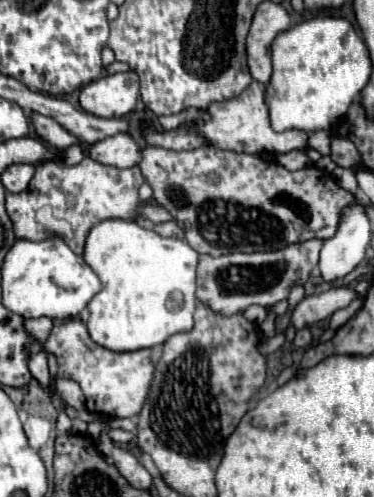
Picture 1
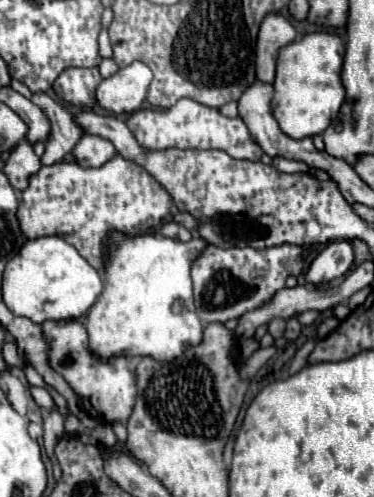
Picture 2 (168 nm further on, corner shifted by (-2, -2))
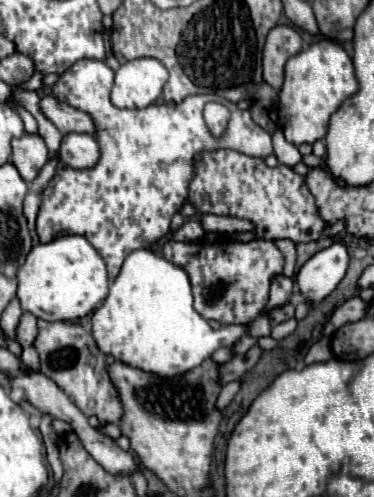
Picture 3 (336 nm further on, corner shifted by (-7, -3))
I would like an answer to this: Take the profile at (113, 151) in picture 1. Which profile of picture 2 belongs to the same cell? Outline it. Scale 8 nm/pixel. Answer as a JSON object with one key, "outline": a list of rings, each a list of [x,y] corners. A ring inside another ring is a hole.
{"outline":[[[83,135],[71,151],[75,163],[79,163],[81,167],[101,167],[115,153],[117,151],[113,143],[107,139],[99,139],[97,135]]]}

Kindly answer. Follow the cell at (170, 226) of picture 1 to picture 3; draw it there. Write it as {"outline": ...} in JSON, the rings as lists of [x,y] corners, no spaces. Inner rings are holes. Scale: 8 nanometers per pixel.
{"outline":[[[188,220],[188,222],[184,222],[184,224],[172,234],[172,238],[174,238],[176,242],[198,242],[198,240],[202,240],[204,234],[206,234],[206,232],[202,230],[202,226],[200,226],[198,220]]]}

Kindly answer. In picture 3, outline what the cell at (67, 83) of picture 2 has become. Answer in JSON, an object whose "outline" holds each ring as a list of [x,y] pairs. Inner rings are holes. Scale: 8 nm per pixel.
{"outline":[[[78,60],[72,68],[68,68],[58,78],[58,82],[52,86],[52,94],[60,102],[76,106],[94,118],[96,132],[100,132],[100,150],[102,150],[102,158],[98,164],[114,164],[114,188],[112,188],[112,178],[108,178],[108,172],[102,174],[102,170],[104,170],[102,166],[94,166],[90,170],[74,170],[68,166],[60,166],[56,170],[54,178],[48,182],[48,188],[44,188],[44,192],[42,192],[42,204],[40,204],[38,218],[36,218],[36,234],[38,234],[40,242],[48,242],[64,232],[86,236],[88,242],[104,258],[110,280],[114,280],[118,276],[122,262],[130,252],[140,250],[140,248],[150,248],[156,240],[160,240],[162,236],[168,234],[172,216],[184,206],[186,196],[188,196],[188,182],[194,174],[194,154],[198,154],[202,150],[218,150],[218,148],[238,150],[246,156],[256,156],[256,158],[266,158],[268,154],[272,154],[270,134],[264,132],[252,120],[248,110],[240,110],[236,104],[232,104],[220,96],[198,94],[198,96],[188,96],[188,98],[184,98],[184,102],[174,104],[174,106],[154,104],[144,110],[120,110],[110,102],[112,82],[114,82],[114,72],[108,66],[104,66],[104,62]],[[210,100],[224,104],[232,114],[228,128],[220,138],[210,134],[210,130],[202,118],[204,104],[208,104]]]}

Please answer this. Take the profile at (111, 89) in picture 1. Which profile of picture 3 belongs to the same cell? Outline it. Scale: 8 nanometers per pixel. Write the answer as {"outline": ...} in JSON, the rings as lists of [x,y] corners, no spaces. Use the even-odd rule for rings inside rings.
{"outline":[[[138,58],[120,66],[110,100],[118,108],[146,108],[154,104],[168,80],[166,68],[156,58]]]}

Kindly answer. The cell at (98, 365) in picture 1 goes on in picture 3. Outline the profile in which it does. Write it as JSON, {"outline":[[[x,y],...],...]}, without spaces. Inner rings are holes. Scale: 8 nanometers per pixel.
{"outline":[[[38,320],[38,338],[34,340],[34,348],[40,354],[40,372],[44,372],[50,380],[56,380],[56,384],[60,384],[68,398],[86,416],[94,414],[102,424],[120,422],[124,414],[120,394],[108,374],[108,358],[96,350],[90,332],[72,322]]]}

